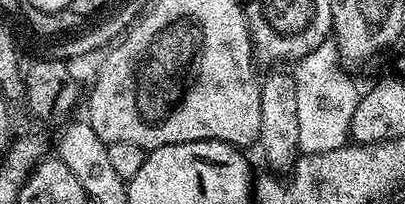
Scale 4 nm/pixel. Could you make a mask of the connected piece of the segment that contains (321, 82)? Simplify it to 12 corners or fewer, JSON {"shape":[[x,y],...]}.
{"shape":[[331,39],[295,63],[301,153],[347,143],[362,96]]}

